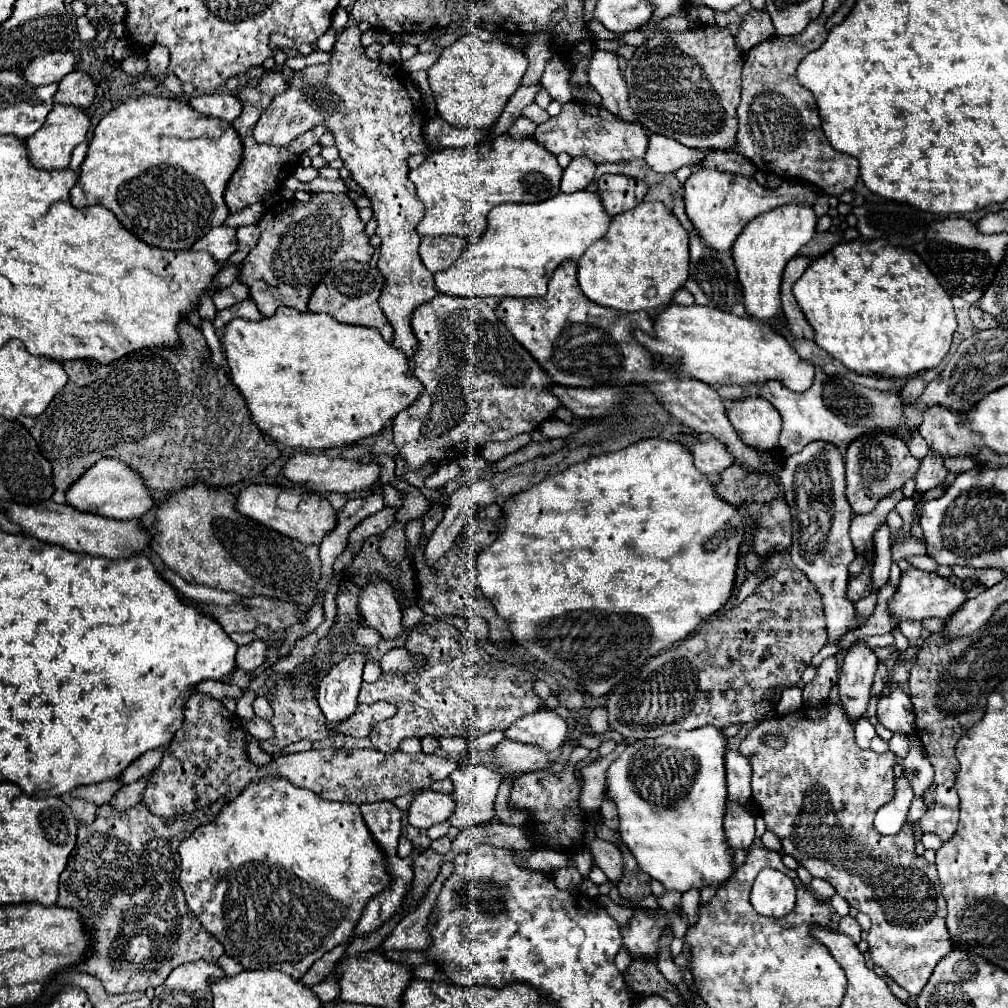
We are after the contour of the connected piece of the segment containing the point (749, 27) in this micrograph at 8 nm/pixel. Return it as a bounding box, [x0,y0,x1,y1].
[735,10,775,52]

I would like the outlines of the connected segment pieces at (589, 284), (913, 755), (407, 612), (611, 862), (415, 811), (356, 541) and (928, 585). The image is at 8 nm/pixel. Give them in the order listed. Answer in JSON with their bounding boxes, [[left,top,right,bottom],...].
[[577,202,689,312],[903,734,933,796],[403,606,423,628],[589,838,623,882],[407,790,455,830],[348,507,396,554],[889,568,967,620]]

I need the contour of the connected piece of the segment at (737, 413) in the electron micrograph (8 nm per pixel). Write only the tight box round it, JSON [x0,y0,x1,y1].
[727,396,781,452]

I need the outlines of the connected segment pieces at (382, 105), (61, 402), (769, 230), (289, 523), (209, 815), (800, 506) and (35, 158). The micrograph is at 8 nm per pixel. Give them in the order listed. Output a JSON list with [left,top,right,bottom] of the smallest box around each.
[[253,24,433,358],[21,320,281,492],[733,204,817,334],[235,484,335,544],[57,800,225,994],[781,442,859,644],[25,104,89,172]]

